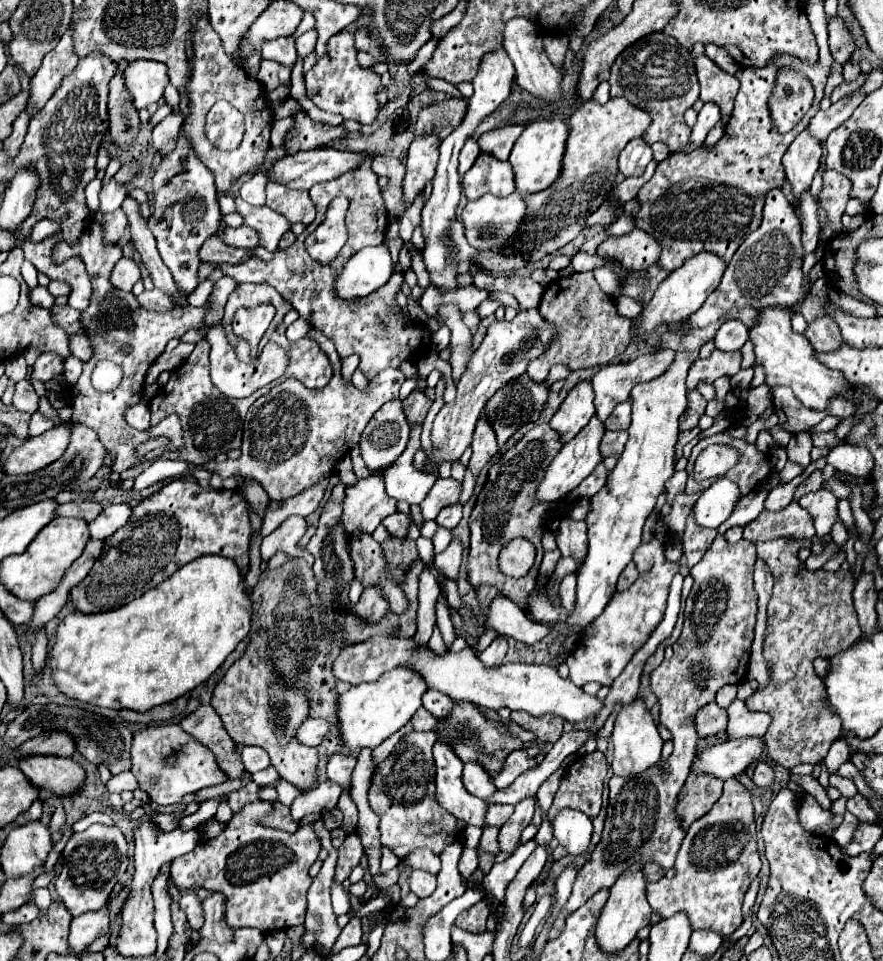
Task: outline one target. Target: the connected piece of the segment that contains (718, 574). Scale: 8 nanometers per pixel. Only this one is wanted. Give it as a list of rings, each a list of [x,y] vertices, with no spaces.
[[[717,535],[703,559],[691,569],[695,583],[685,603],[683,633],[673,643],[673,657],[669,661],[663,661],[651,673],[651,689],[657,695],[661,707],[659,721],[669,731],[677,731],[677,735],[673,735],[675,749],[669,759],[661,763],[661,769],[655,765],[643,775],[631,779],[617,775],[611,777],[611,795],[601,841],[595,847],[591,859],[579,869],[573,893],[567,905],[561,909],[561,915],[551,929],[549,939],[559,935],[565,915],[579,909],[599,889],[611,887],[617,875],[633,863],[657,861],[663,869],[673,867],[679,843],[685,835],[675,807],[685,779],[691,771],[691,763],[695,759],[695,743],[699,739],[693,725],[695,711],[715,701],[715,693],[723,685],[741,683],[747,675],[749,649],[757,617],[757,593],[753,589],[755,559],[755,545],[751,541],[741,539],[739,543],[731,545],[723,535]]]

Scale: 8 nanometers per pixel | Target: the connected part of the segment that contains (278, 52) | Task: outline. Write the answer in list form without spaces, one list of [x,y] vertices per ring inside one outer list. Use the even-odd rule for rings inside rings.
[[[279,37],[275,41],[265,41],[261,45],[261,55],[263,59],[279,61],[283,65],[293,67],[297,59],[297,49],[295,49],[295,39],[293,37]]]

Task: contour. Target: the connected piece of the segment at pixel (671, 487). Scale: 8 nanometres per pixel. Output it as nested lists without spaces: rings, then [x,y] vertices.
[[[682,470],[682,471],[675,472],[673,477],[671,477],[669,481],[667,481],[665,487],[667,487],[666,501],[668,504],[671,504],[672,500],[678,494],[683,493],[686,486],[687,479],[688,479],[688,473],[686,472],[686,470]]]

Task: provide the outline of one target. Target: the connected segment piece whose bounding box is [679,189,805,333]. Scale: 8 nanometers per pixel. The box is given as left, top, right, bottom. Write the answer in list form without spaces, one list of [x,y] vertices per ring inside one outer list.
[[[771,189],[765,197],[763,221],[757,231],[747,235],[747,239],[739,245],[731,263],[727,265],[719,287],[709,295],[709,299],[687,319],[679,323],[679,331],[687,333],[693,329],[707,327],[717,323],[721,315],[731,309],[743,307],[771,307],[771,305],[793,305],[803,299],[803,273],[801,273],[801,223],[797,215],[793,215],[791,203],[785,199],[781,189]]]

